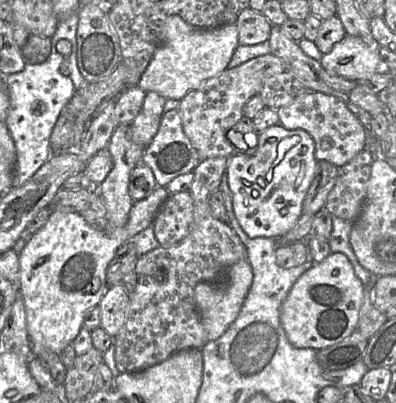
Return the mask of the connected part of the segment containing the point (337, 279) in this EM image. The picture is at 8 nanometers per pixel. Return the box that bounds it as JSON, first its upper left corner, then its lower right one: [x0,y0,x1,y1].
[280,253,366,348]

